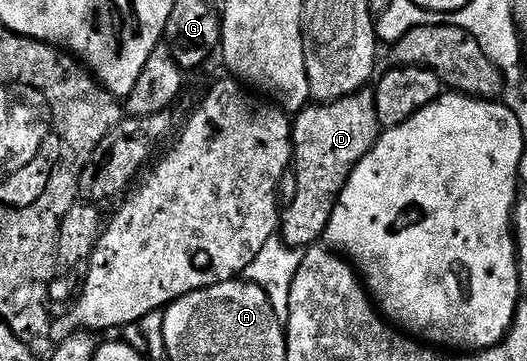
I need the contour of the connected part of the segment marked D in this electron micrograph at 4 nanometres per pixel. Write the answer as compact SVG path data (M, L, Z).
M362 88L336 101L311 103L296 112L291 126L291 152L295 198L285 213L295 221L284 220L281 237L292 247L311 247L322 238L327 221L333 215L341 191L357 163L379 140L381 126L378 121L375 94Z

